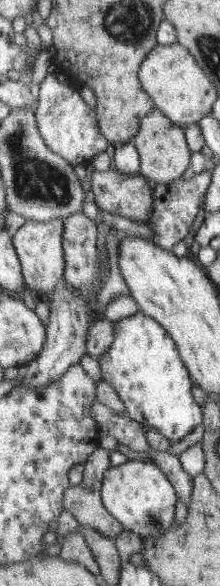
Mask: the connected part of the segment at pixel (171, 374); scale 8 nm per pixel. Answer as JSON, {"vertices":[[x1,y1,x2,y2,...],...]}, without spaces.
{"vertices":[[143,312,115,322,115,341,101,356,102,380,112,385,125,405,125,414,139,423,157,427,167,439,181,441,203,421,203,411,193,397,193,381,176,342]]}

